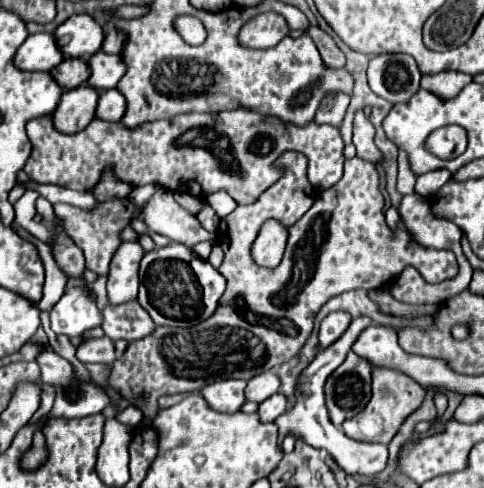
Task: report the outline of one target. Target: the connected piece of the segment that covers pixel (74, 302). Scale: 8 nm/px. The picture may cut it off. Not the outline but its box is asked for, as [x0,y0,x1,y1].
[50,288,102,338]

